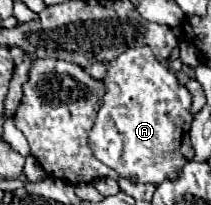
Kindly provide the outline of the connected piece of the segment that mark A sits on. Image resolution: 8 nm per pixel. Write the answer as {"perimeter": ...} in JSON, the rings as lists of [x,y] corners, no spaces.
{"perimeter":[[[129,47],[117,59],[107,63],[107,73],[103,77],[105,93],[101,99],[101,109],[97,113],[95,125],[89,131],[89,145],[93,147],[93,155],[117,171],[117,175],[125,179],[133,179],[135,183],[161,185],[165,179],[177,179],[181,175],[181,167],[193,161],[193,145],[189,139],[189,129],[193,123],[191,103],[193,95],[185,85],[179,83],[175,73],[153,55],[151,47]]]}

